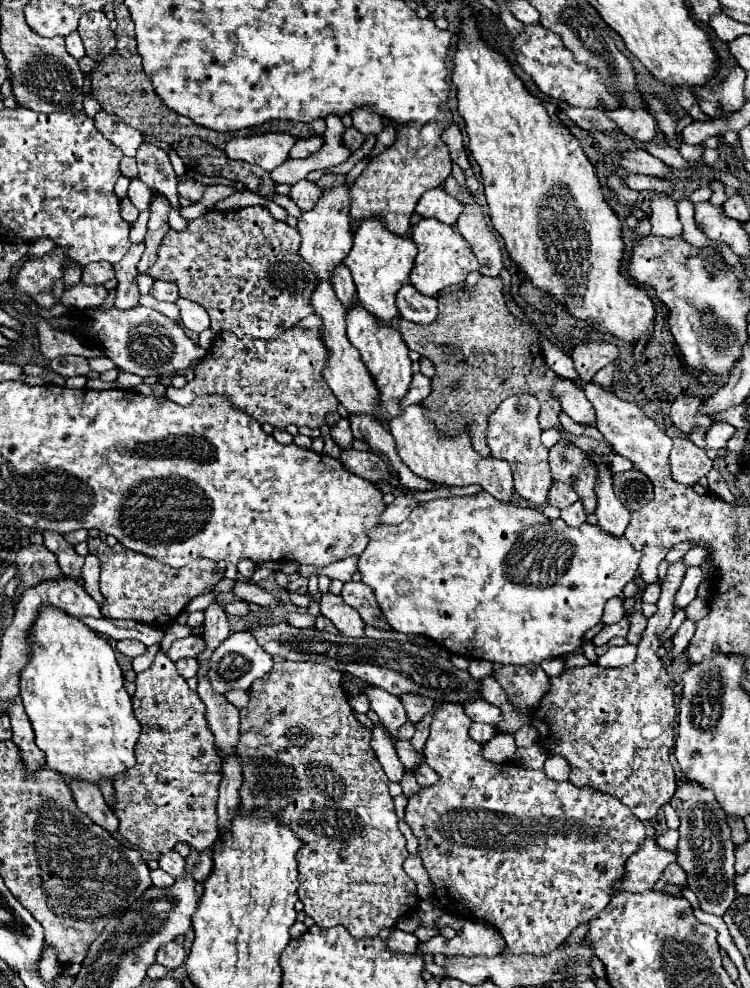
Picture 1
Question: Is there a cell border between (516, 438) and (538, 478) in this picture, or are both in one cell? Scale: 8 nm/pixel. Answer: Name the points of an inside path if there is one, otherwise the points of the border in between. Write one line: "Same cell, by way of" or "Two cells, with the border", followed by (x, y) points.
Same cell, by way of (529, 457)

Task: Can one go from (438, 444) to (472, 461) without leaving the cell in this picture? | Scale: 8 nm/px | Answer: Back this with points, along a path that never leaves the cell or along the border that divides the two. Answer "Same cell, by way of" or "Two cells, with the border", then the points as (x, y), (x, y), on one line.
Same cell, by way of (456, 445)

